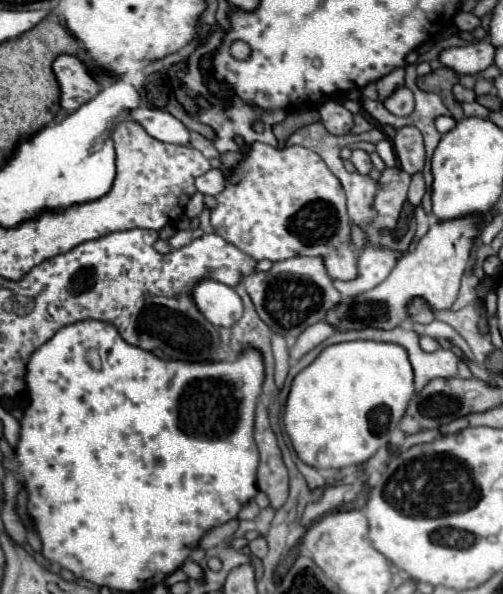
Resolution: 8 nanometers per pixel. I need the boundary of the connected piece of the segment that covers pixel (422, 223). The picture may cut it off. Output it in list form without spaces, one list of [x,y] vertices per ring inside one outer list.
[[[422,205],[416,207],[416,233],[414,233],[414,239],[410,241],[408,245],[408,251],[412,251],[416,247],[416,243],[428,233],[428,227],[430,227],[430,217],[426,215],[426,211],[422,209]]]

